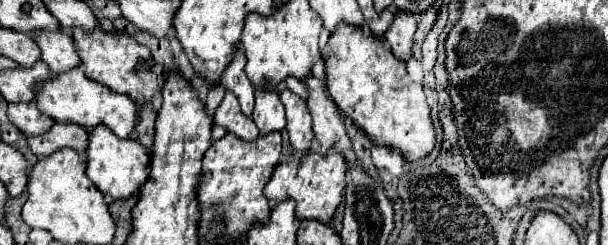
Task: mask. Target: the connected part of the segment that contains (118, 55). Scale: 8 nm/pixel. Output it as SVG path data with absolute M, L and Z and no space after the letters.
M97 28L91 34L85 30L73 30L71 36L73 36L77 52L81 56L83 68L87 68L85 72L93 80L105 84L107 88L111 88L115 92L129 94L137 106L149 104L155 98L155 94L159 94L159 74L155 72L155 60L151 56L149 48L137 44L131 36L125 36L119 32L111 34L101 28Z

